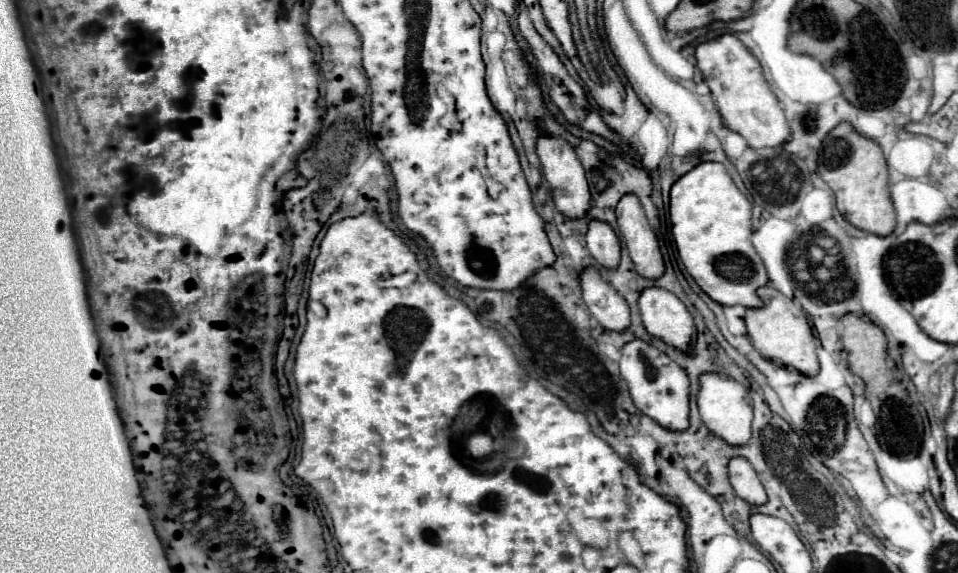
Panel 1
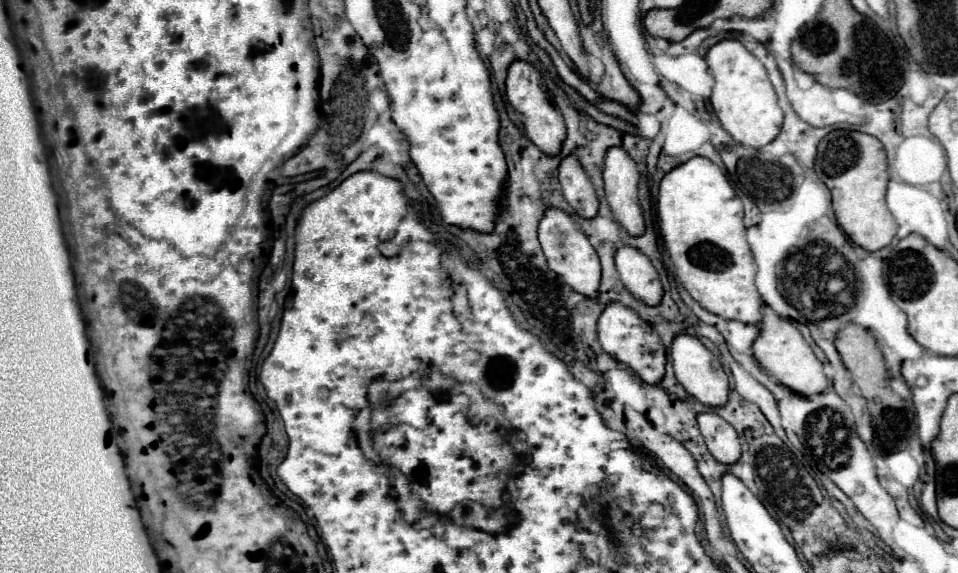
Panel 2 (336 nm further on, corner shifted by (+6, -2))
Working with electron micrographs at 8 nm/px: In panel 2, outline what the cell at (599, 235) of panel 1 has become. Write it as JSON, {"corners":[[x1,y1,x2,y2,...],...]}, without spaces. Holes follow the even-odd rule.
{"corners":[[570,154,562,158,558,166,558,180,562,186,562,194,568,204,582,218,594,218,598,212,598,198,592,186,590,176,584,172,578,156]]}

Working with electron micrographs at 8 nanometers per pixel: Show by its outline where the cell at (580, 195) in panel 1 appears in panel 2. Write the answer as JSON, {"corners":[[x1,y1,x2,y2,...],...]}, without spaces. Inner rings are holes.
{"corners":[[514,60,510,64,508,76,506,76,506,96,514,106,514,110,526,116,526,122,524,122,526,136,548,156,554,156,556,152,560,152,560,140,564,140,564,120,558,108,550,102,546,86,542,84,538,70,530,62]]}

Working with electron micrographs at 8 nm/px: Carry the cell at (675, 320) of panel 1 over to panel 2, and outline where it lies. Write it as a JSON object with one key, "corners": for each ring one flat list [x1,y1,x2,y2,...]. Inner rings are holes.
{"corners":[[622,246,616,250,614,262,622,284,638,300,644,300,644,304,660,304,662,284,656,268,646,254,642,254,638,248]]}

